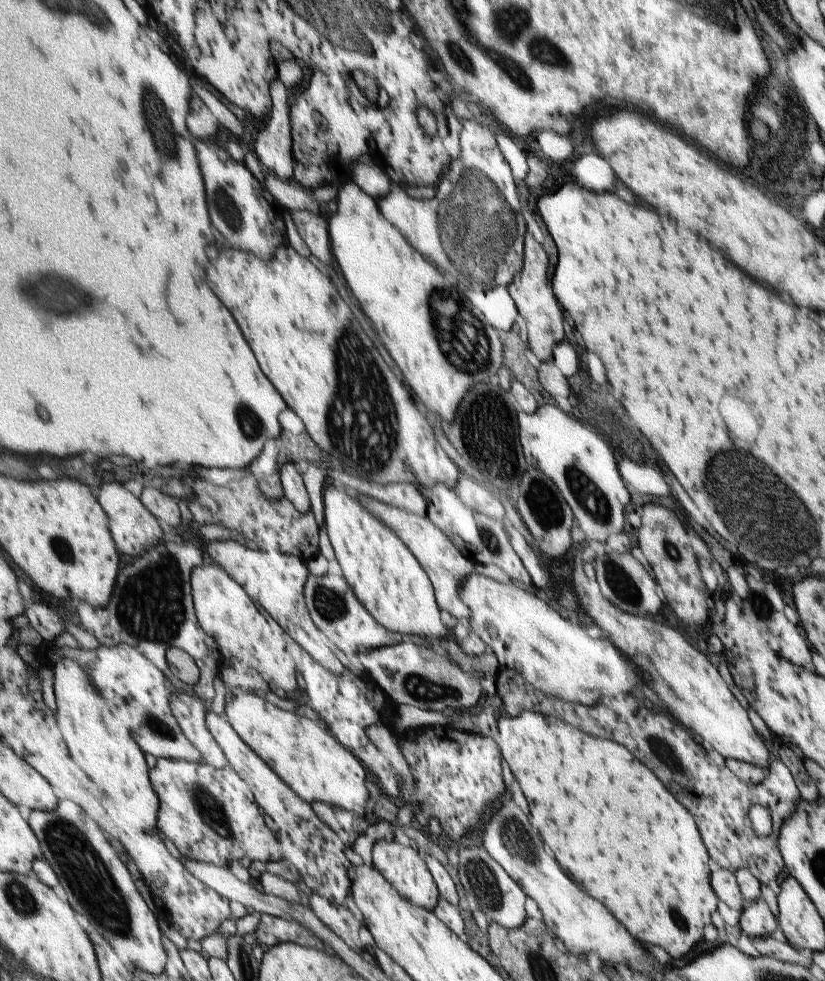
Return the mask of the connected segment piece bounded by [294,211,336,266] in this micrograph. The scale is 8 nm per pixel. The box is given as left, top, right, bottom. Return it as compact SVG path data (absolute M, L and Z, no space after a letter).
M310 211L294 212L296 224L302 238L312 250L312 253L326 264L334 264L334 246L330 236L330 222L324 216L318 216Z

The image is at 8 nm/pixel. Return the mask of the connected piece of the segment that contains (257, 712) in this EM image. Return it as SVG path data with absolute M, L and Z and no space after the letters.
M238 690L226 702L225 715L238 734L270 764L304 800L318 801L356 812L363 821L368 802L362 762L324 723L284 710L254 691Z

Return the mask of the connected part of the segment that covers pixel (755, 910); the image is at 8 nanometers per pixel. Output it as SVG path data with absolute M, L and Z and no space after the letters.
M762 897L746 910L740 910L738 926L748 937L767 937L778 928L777 918Z

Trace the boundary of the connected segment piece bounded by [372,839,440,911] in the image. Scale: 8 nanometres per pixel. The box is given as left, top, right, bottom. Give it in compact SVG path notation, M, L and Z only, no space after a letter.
M381 839L375 841L372 847L372 856L373 866L377 867L411 903L431 911L436 908L438 901L440 901L439 890L428 865L420 858L416 848L406 848L395 839Z

